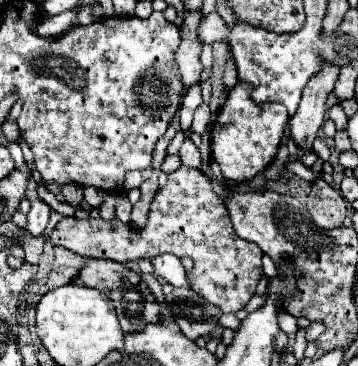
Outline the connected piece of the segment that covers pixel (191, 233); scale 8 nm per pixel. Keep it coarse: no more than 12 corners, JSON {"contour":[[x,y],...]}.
{"contour":[[181,166],[143,232],[67,216],[51,244],[83,258],[195,262],[191,290],[237,312],[263,272],[201,170]]}

